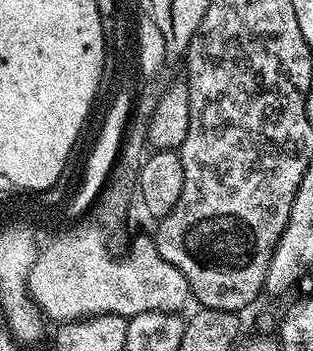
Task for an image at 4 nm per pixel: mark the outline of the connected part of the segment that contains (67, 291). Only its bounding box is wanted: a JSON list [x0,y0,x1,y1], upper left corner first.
[28,234,190,321]

